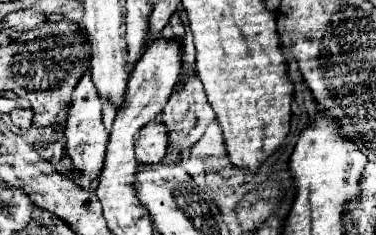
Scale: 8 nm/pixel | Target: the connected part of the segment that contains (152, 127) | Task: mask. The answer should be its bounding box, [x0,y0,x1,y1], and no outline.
[135,121,167,165]

